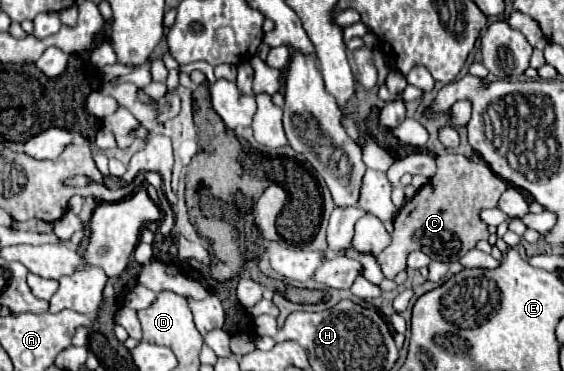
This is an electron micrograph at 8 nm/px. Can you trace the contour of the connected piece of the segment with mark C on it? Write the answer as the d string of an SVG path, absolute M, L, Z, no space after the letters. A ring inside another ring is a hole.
M445 153L437 157L437 173L423 185L417 195L399 209L395 219L395 231L391 245L377 255L377 263L385 279L395 279L405 269L405 259L411 251L423 251L433 261L459 261L477 241L487 239L487 225L479 219L479 211L485 207L497 207L501 193L507 189L507 181L497 177L485 161L473 161L465 155ZM451 197L461 197L461 225L457 209L451 207Z

